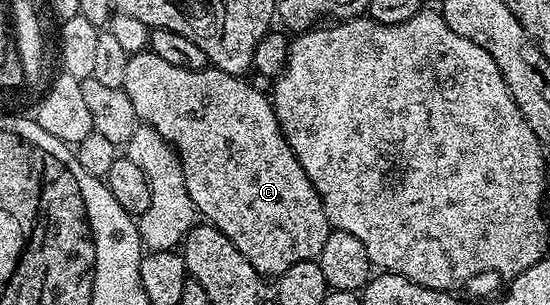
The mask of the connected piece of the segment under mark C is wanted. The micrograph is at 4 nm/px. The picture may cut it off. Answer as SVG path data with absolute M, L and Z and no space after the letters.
M145 50L129 55L126 62L126 78L123 89L130 98L130 102L134 102L137 121L143 122L147 127L156 130L158 134L162 134L162 138L167 140L175 148L176 153L180 155L182 170L186 178L186 190L194 202L197 213L207 223L214 225L218 230L222 230L222 234L226 234L226 238L230 238L230 242L234 242L234 246L238 246L242 258L246 258L246 262L250 262L250 266L254 266L254 270L261 278L268 278L268 276L279 278L297 262L319 258L322 254L322 246L326 246L330 225L324 204L320 201L318 190L314 190L310 178L306 178L306 170L302 170L294 150L289 146L288 139L284 137L284 132L280 129L280 123L276 117L276 110L272 107L271 99L265 93L263 96L254 85L247 84L246 81L247 79L231 76L211 66L202 70L182 70L179 66L174 66L171 62L165 62L162 58L158 58L158 54Z

